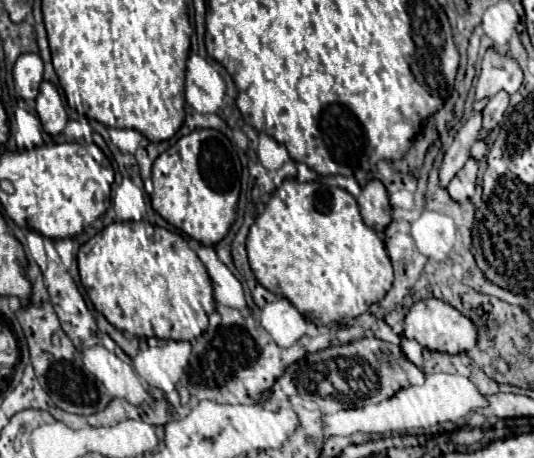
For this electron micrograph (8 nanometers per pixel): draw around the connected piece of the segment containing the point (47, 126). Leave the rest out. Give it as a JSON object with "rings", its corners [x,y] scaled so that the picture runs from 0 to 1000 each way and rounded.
{"rings":[[[79,179],[79,188],[75,188],[75,205],[67,214],[67,245],[71,245],[71,258],[82,275],[82,284],[94,297],[112,293],[127,266],[116,214],[112,214],[105,188],[94,179]]]}

